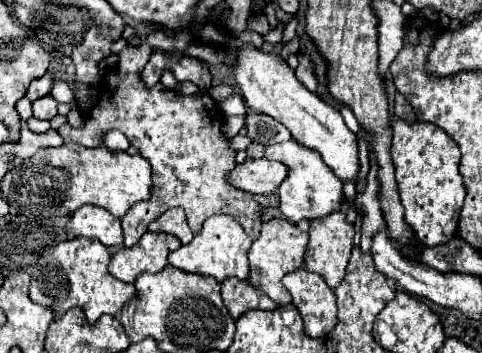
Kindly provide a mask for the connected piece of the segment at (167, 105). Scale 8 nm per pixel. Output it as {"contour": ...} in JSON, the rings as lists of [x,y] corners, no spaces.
{"contour":[[[147,44],[127,46],[119,54],[117,66],[107,72],[99,84],[99,102],[89,110],[85,126],[81,130],[65,124],[59,128],[63,142],[81,144],[87,148],[102,146],[102,136],[109,130],[121,130],[131,146],[149,160],[152,168],[151,198],[129,208],[123,216],[125,246],[133,246],[147,232],[147,226],[159,218],[165,210],[179,206],[185,210],[189,228],[197,234],[201,224],[215,214],[233,216],[243,230],[255,240],[261,232],[263,210],[255,196],[233,188],[225,182],[227,172],[235,166],[235,150],[229,148],[229,140],[221,134],[223,114],[217,102],[207,92],[181,96],[177,90],[167,90],[163,84],[147,88],[141,82],[141,70],[147,64],[153,48]]]}

